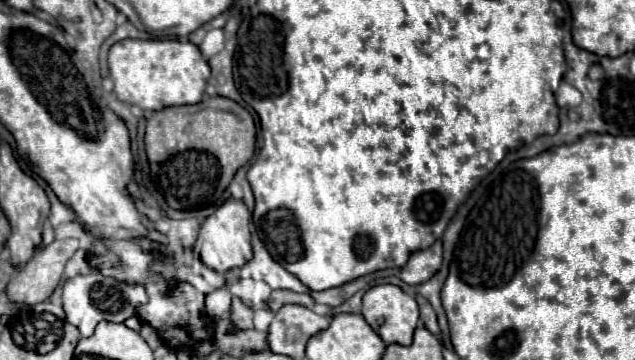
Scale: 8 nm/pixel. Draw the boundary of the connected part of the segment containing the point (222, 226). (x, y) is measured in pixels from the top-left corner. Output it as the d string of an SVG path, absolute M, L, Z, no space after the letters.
M228 199L214 215L210 215L200 229L198 235L198 247L200 247L200 259L206 267L226 273L234 267L242 267L252 259L252 245L250 234L251 212L242 201Z

